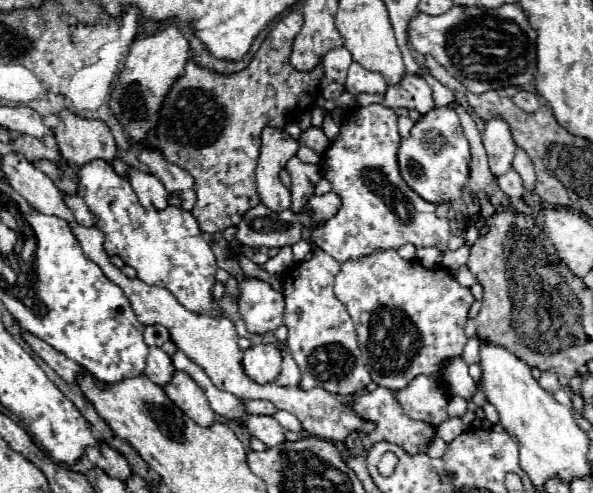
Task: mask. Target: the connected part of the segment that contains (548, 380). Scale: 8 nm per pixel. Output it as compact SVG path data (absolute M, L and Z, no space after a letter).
M546 370L546 372L542 372L542 376L540 376L540 380L538 380L538 384L546 390L546 392L550 392L550 394L554 394L558 388L560 388L560 384L558 384L558 378L556 378L556 374L554 372L550 372L550 370Z

